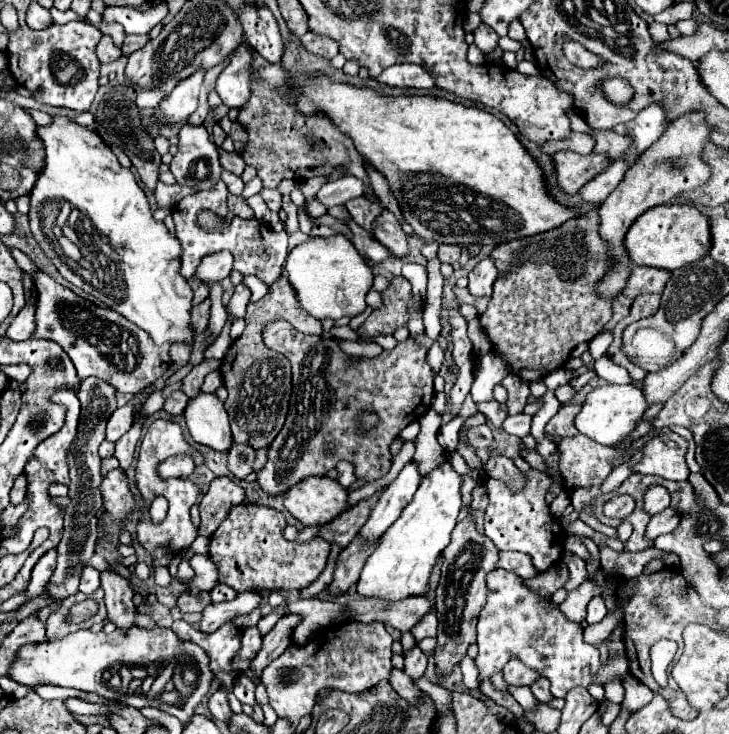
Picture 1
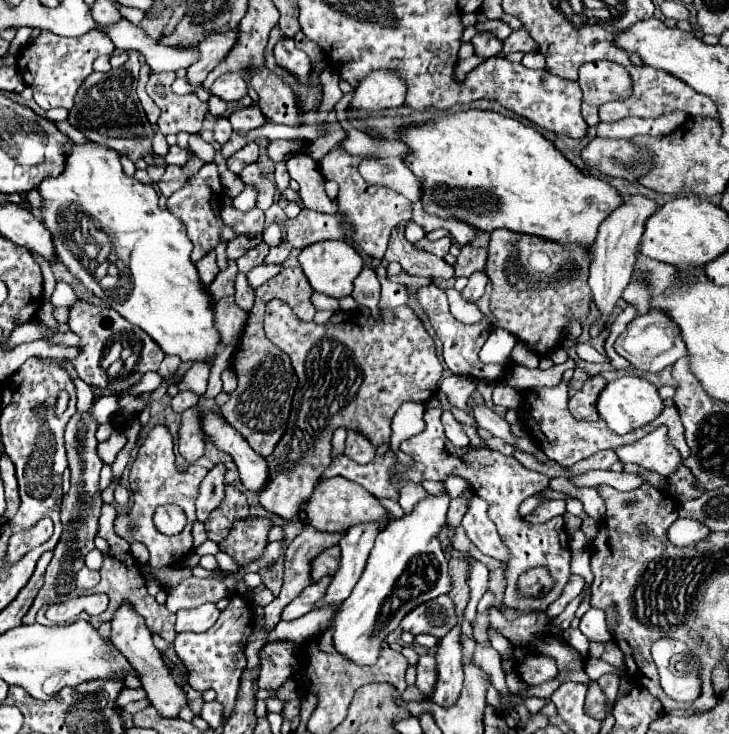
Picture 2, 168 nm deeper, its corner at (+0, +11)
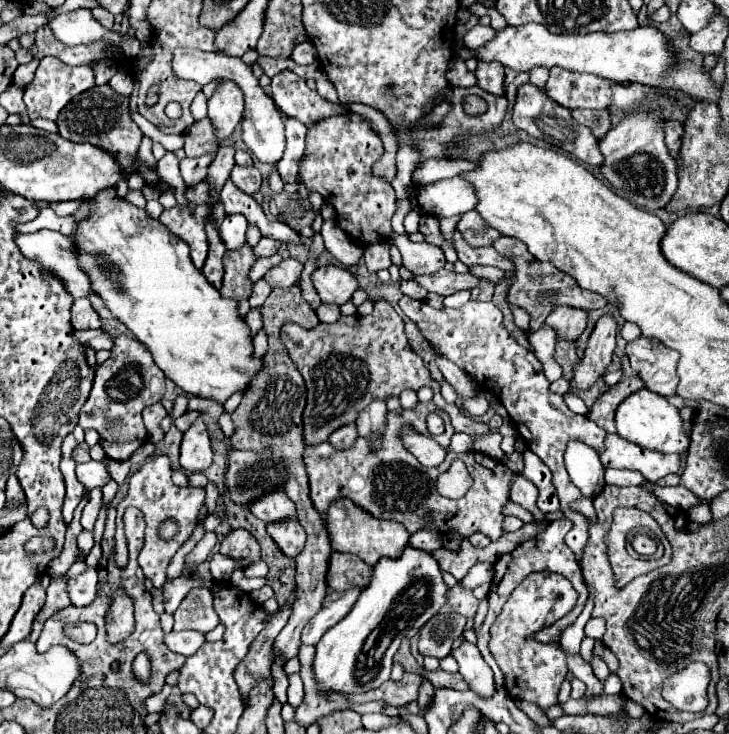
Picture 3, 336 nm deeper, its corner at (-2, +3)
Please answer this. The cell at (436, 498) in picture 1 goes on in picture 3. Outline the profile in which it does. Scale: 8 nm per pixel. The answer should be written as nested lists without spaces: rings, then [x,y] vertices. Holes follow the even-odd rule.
[[[406,545],[400,557],[382,557],[372,571],[368,587],[362,589],[358,601],[354,603],[352,611],[336,623],[332,629],[324,633],[324,637],[316,643],[316,659],[314,659],[314,677],[320,683],[320,691],[338,691],[338,693],[362,693],[368,689],[380,687],[384,681],[390,679],[390,667],[392,657],[400,645],[400,641],[406,637],[410,629],[420,629],[432,615],[436,615],[446,603],[448,603],[450,587],[442,579],[442,571],[438,561],[432,557],[430,551],[416,549],[412,545]],[[380,631],[378,643],[374,649],[366,647],[366,639]]]

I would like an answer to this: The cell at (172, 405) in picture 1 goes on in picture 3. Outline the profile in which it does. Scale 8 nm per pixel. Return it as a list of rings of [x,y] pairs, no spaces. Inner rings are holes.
[[[186,411],[184,415],[180,415],[180,417],[174,421],[174,425],[184,433],[184,431],[194,423],[196,417],[198,417],[198,411]]]

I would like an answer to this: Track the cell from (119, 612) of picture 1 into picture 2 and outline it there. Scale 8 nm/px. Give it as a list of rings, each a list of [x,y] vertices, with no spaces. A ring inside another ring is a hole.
[[[122,605],[114,613],[114,619],[112,619],[112,643],[128,659],[132,669],[138,673],[142,689],[146,691],[148,701],[158,709],[158,715],[160,717],[178,717],[182,707],[186,707],[186,695],[178,687],[178,683],[174,681],[170,669],[166,667],[166,663],[162,659],[162,653],[154,647],[150,629],[146,627],[142,617],[130,605]]]

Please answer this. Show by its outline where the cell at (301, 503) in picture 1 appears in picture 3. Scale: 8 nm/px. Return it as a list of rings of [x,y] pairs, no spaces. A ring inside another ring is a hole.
[[[338,497],[330,503],[326,513],[326,529],[334,551],[358,555],[368,565],[374,565],[380,557],[398,557],[402,553],[402,547],[408,545],[410,537],[410,533],[398,521],[378,519],[360,505],[354,505],[354,501],[344,497]]]

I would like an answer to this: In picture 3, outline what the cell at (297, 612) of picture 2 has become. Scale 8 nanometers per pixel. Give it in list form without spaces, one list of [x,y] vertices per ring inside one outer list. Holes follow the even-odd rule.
[[[277,656],[271,665],[271,677],[274,680],[273,693],[282,705],[287,703],[288,677],[283,672],[281,657]]]

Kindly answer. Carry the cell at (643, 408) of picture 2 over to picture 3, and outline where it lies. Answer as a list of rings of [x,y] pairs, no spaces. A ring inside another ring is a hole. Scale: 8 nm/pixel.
[[[638,389],[618,405],[616,431],[620,437],[628,439],[630,443],[636,443],[644,449],[660,451],[660,453],[678,453],[680,455],[690,445],[690,437],[682,429],[682,419],[678,415],[678,409],[674,405],[670,405],[662,395],[652,393],[650,389]]]

